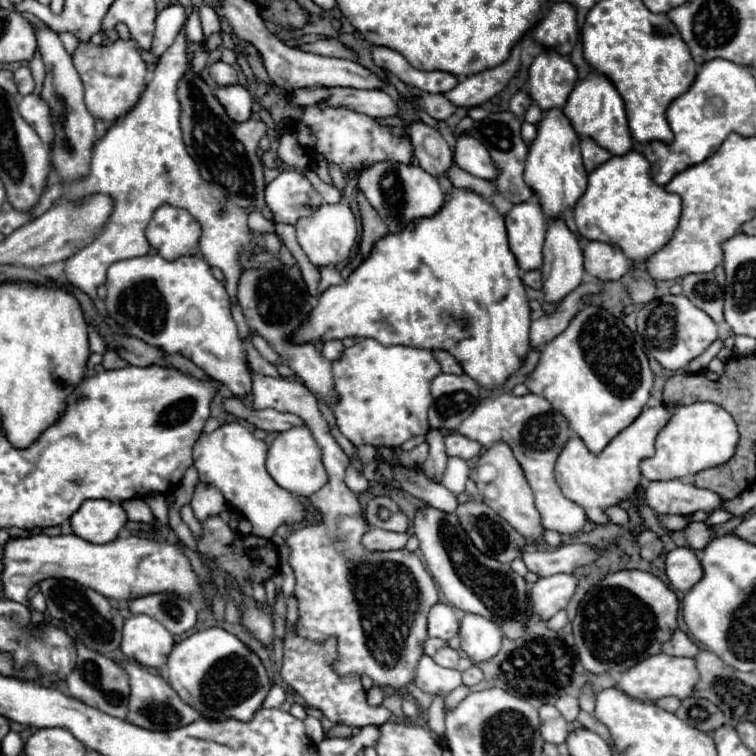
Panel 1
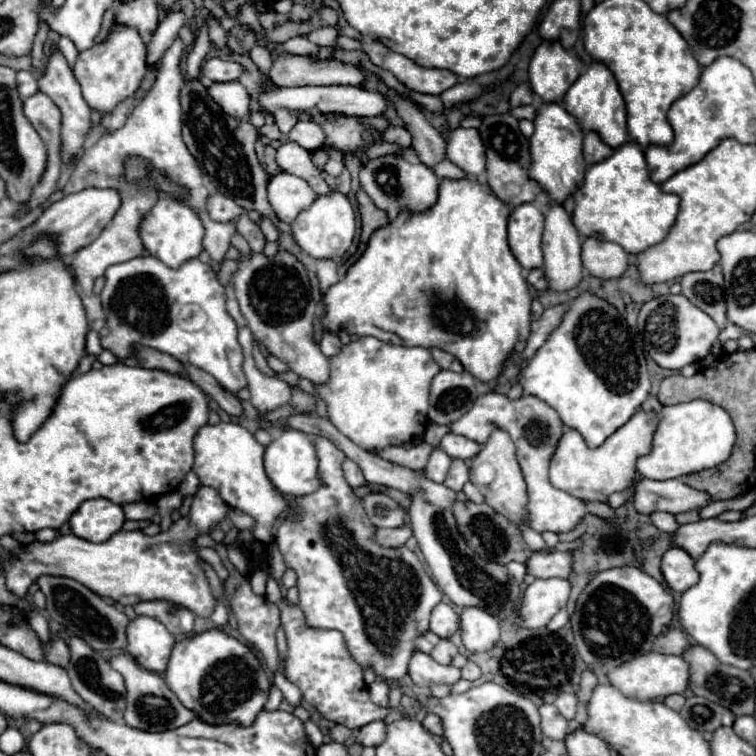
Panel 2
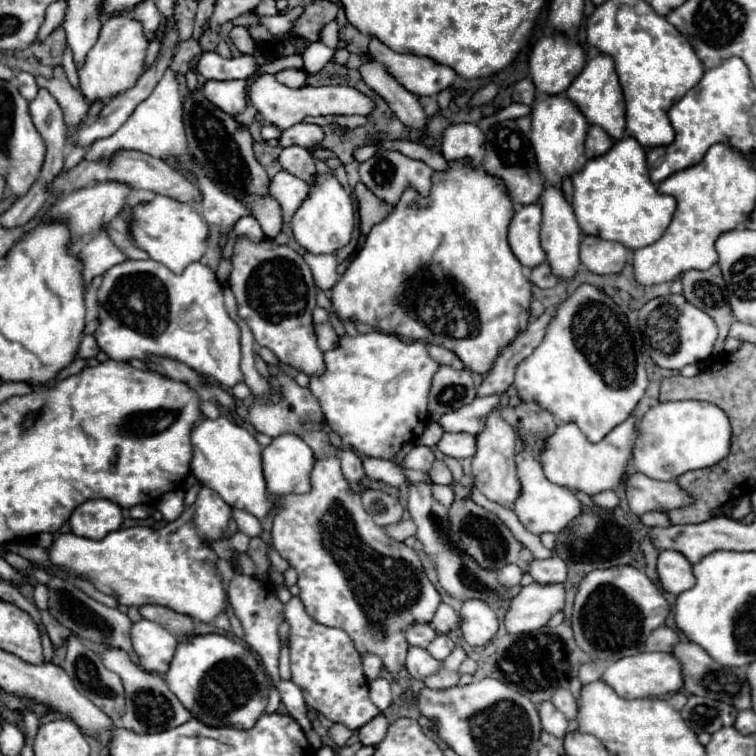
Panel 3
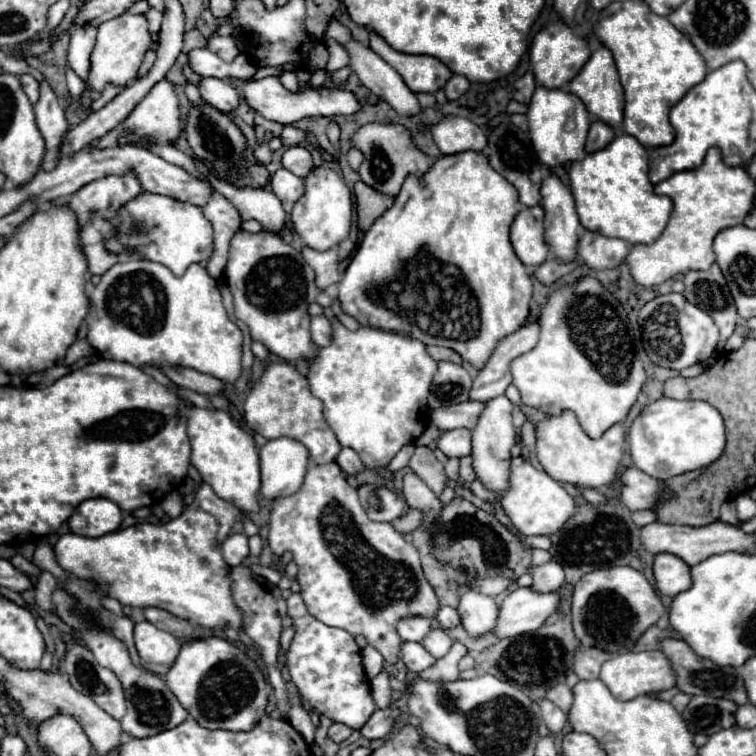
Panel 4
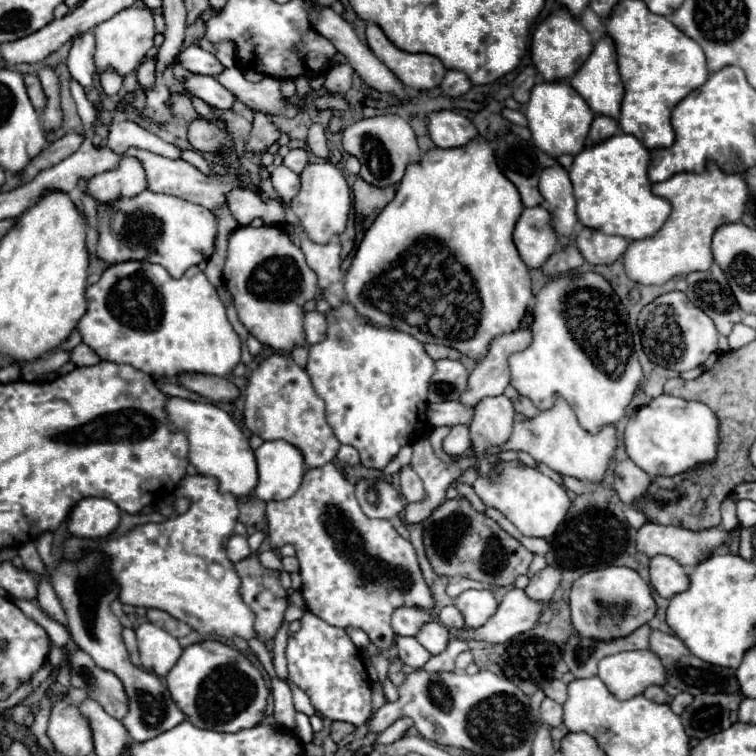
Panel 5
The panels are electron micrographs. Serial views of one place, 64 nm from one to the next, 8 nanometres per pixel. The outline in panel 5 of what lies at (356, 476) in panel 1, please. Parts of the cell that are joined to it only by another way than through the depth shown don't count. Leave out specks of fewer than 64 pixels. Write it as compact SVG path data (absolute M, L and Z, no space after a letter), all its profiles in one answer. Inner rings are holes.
M342 446L336 458L338 458L338 462L340 462L342 466L358 466L358 464L360 464L358 452L356 452L356 448L352 448L352 446Z

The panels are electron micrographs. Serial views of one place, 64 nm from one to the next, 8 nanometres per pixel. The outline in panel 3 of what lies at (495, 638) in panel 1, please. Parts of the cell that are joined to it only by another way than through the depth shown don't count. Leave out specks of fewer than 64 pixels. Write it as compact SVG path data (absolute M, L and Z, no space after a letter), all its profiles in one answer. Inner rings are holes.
M466 600L460 610L462 618L462 634L464 640L478 648L486 646L498 634L498 618L496 612L482 600Z

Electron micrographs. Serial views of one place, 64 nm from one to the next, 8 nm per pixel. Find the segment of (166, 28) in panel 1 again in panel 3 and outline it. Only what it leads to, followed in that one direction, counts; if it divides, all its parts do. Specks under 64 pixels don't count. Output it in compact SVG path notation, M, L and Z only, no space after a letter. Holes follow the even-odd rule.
M162 36L154 38L150 44L148 44L148 54L146 54L146 66L152 66L154 60L158 58L160 54L160 48L162 48Z

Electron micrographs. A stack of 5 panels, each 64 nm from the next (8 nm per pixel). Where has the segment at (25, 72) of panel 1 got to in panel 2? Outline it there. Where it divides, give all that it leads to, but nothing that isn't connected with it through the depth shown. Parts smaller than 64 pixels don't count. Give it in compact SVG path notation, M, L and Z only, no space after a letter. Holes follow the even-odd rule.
M20 70L20 72L16 72L16 88L18 88L18 94L22 96L22 98L28 98L28 96L32 96L32 94L36 94L38 92L38 84L36 84L36 76L32 74L32 72L28 72L28 70Z

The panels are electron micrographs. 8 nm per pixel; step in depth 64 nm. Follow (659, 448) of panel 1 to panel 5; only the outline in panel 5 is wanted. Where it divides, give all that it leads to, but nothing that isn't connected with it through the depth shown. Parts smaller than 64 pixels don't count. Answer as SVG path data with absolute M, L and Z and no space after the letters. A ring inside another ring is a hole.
M662 394L642 406L626 424L624 446L630 460L652 478L676 476L698 464L712 462L718 452L720 426L716 414L702 402Z

